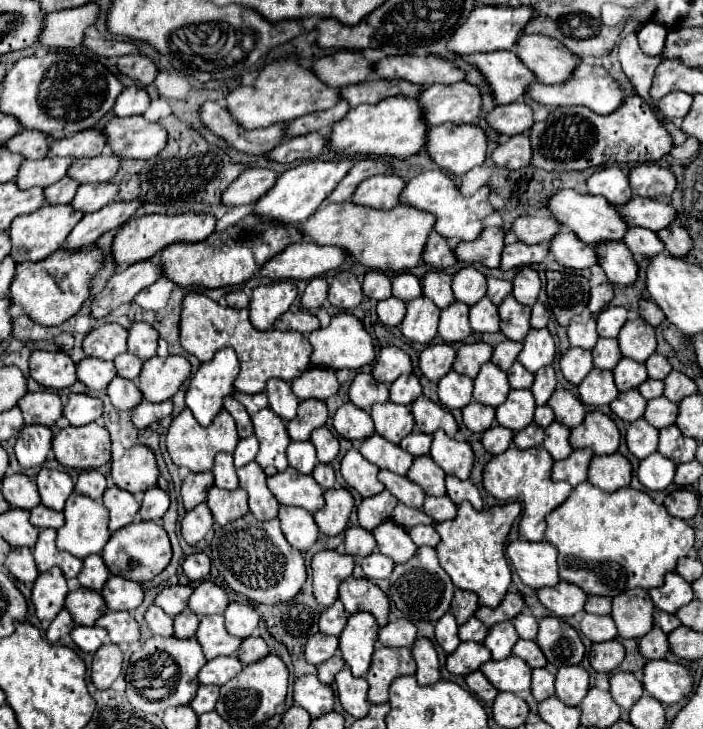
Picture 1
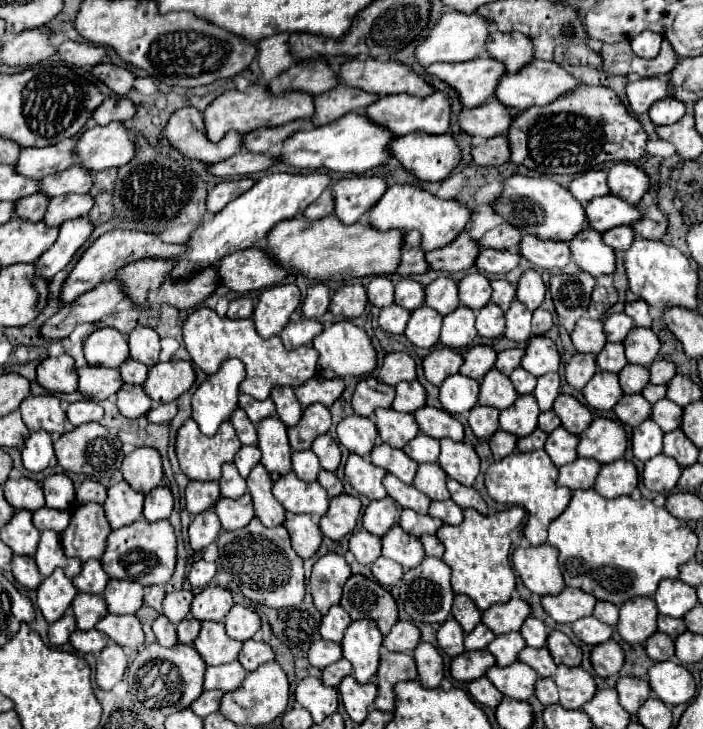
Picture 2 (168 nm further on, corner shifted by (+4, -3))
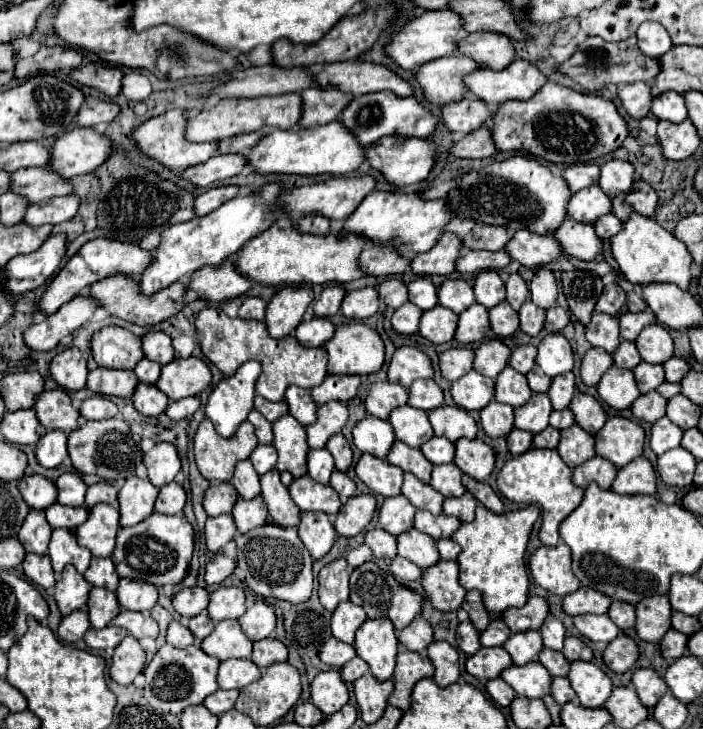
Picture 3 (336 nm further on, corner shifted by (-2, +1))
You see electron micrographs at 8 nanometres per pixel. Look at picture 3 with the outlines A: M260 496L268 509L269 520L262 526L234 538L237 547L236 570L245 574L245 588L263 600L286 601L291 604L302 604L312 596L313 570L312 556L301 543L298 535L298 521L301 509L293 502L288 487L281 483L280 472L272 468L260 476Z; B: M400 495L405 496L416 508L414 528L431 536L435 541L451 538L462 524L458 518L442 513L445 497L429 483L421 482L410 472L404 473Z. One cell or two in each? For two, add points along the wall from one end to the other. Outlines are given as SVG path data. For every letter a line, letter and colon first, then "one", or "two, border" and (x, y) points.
A: two, border (269, 520), (271, 519), (281, 526), (297, 527)
B: two, border (416, 509), (428, 510), (435, 515), (442, 513)

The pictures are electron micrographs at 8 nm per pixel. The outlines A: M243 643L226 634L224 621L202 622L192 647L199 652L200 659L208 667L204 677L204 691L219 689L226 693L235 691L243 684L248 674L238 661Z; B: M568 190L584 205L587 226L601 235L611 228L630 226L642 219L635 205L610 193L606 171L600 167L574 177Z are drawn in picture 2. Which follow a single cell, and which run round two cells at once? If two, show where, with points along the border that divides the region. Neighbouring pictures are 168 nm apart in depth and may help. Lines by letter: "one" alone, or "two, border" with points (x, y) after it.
A: two, border (237, 660), (234, 659), (228, 663), (207, 666)
B: two, border (609, 193), (598, 195), (584, 205)

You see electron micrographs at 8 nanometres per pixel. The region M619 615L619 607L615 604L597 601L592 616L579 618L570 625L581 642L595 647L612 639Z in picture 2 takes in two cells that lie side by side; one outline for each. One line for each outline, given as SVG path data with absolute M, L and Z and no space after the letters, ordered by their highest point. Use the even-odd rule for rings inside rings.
M597 601L592 615L615 629L619 622L619 607L604 601Z
M593 615L579 618L579 620L575 620L570 625L573 634L581 642L590 644L593 647L612 639L612 634L614 633L614 628L611 628L610 625L605 624L603 621L599 621Z

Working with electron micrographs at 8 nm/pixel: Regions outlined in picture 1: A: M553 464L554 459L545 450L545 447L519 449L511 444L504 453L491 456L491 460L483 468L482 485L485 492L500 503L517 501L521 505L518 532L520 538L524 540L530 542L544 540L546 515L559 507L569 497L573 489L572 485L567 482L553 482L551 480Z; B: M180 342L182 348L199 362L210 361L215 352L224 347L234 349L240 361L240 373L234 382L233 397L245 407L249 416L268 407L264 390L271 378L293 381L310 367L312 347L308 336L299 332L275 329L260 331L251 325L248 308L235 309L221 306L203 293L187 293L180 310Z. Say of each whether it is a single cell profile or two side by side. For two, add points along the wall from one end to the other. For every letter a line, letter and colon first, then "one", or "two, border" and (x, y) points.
A: one
B: two, border (234, 392), (236, 390), (246, 393), (263, 392)

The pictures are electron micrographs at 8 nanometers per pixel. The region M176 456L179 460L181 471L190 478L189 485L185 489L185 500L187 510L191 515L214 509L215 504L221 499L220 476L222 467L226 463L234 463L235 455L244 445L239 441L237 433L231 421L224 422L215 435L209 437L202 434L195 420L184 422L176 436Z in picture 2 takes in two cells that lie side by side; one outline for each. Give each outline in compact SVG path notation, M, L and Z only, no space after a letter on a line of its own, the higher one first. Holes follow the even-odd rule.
M195 420L184 422L176 436L176 456L179 460L181 471L192 480L220 480L222 467L226 463L234 463L235 455L244 445L239 441L231 421L224 422L215 435L209 437L202 434Z
M192 480L185 489L186 506L191 515L214 509L221 497L220 484L216 480Z

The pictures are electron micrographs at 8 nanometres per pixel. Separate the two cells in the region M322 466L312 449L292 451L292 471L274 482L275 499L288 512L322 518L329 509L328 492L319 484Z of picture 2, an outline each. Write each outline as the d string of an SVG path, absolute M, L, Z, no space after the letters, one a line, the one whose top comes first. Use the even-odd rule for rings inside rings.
M312 449L304 451L292 451L292 471L303 482L318 481L318 475L322 466Z
M295 471L280 476L274 482L272 492L288 512L309 514L318 520L329 509L328 492L324 491L319 481L303 482L295 475Z

